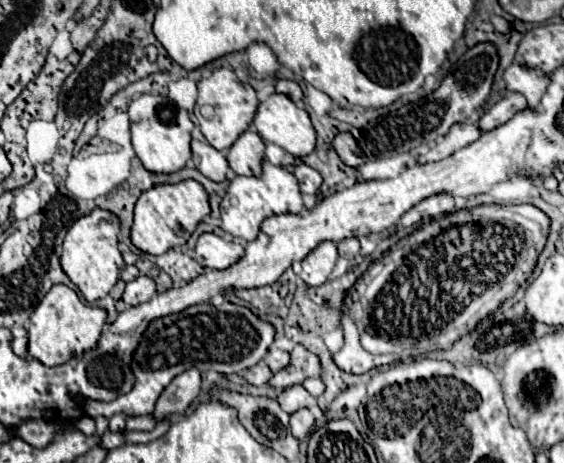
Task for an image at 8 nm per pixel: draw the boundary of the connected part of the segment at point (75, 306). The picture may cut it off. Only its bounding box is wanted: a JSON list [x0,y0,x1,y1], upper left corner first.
[28,284,106,368]

